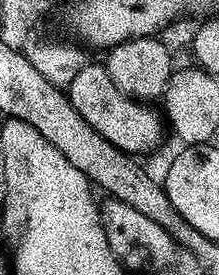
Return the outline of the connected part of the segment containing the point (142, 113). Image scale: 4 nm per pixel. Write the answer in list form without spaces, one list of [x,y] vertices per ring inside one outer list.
[[[89,62],[70,82],[67,93],[72,106],[99,134],[132,156],[153,149],[160,142],[163,130],[165,134],[160,113],[158,116],[149,107],[152,105],[124,94],[116,86],[102,63]]]

